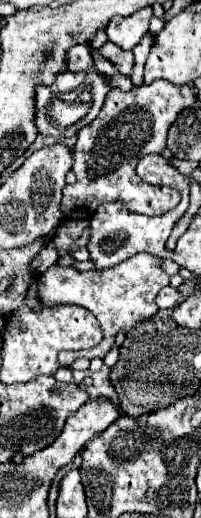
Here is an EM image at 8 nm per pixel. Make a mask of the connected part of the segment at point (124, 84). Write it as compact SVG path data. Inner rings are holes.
M97 71L101 77L105 77L105 81L107 81L107 85L109 87L113 87L113 89L121 89L121 91L129 91L131 89L131 79L129 77L125 77L125 75L113 75L113 77L109 77L109 75L103 75L101 71Z

